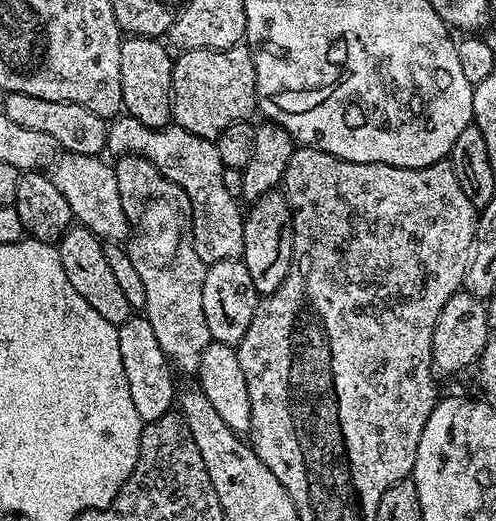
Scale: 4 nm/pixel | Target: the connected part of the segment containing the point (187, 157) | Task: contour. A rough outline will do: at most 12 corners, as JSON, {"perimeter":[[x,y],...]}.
{"perimeter":[[122,114],[105,147],[185,191],[191,251],[241,258],[245,225],[214,141]]}

